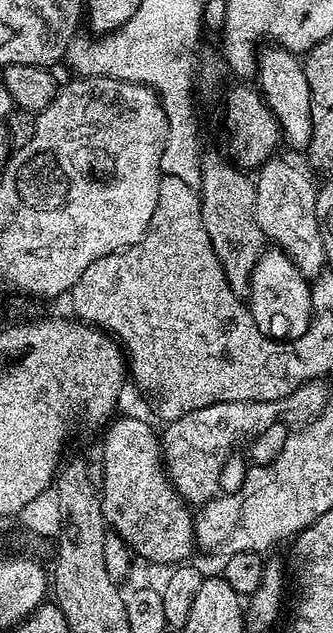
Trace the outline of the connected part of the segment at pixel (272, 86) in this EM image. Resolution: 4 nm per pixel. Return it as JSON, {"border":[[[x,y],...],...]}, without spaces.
{"border":[[[279,46],[261,47],[256,56],[255,79],[260,80],[259,91],[280,124],[283,143],[292,148],[307,149],[308,143],[311,142],[314,105],[301,57]]]}

